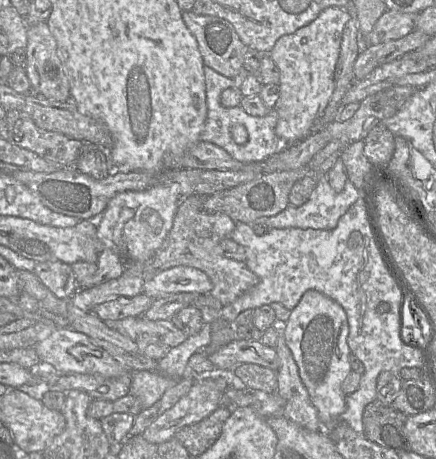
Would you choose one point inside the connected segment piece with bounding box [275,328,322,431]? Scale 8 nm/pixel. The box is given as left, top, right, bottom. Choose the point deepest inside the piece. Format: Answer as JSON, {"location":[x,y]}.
{"location":[298,408]}

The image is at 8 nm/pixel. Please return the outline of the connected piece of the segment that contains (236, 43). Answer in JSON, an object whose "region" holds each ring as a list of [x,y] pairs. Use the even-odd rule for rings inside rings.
{"region":[[[183,11],[182,19],[195,36],[204,65],[216,72],[235,78],[244,65],[248,48],[233,25],[220,17]]]}

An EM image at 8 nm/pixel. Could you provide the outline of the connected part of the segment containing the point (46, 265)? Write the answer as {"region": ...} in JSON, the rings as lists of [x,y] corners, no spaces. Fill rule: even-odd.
{"region":[[[61,261],[37,263],[33,273],[60,299],[69,300],[79,290],[71,265]]]}

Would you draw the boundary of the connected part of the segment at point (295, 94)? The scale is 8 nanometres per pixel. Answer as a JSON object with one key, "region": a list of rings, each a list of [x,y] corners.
{"region":[[[328,7],[310,24],[280,37],[269,55],[277,66],[280,97],[274,107],[276,135],[283,144],[303,140],[313,132],[334,91],[334,70],[340,54],[342,33],[350,14],[345,8]]]}

